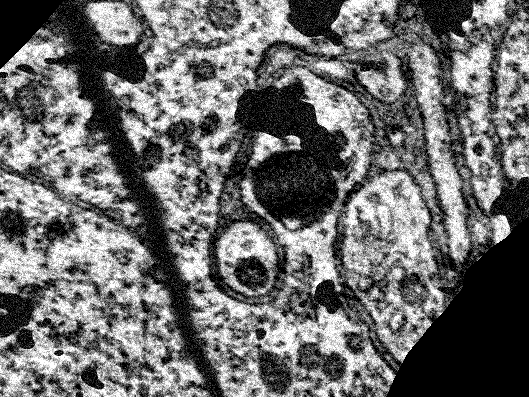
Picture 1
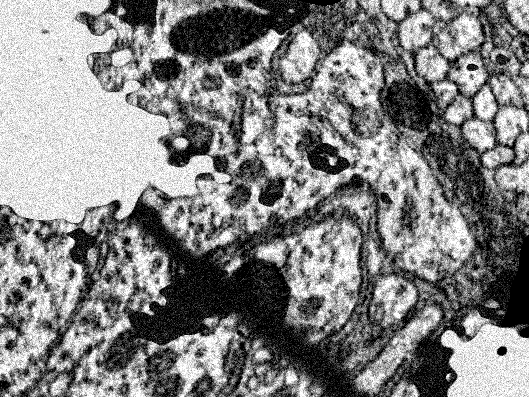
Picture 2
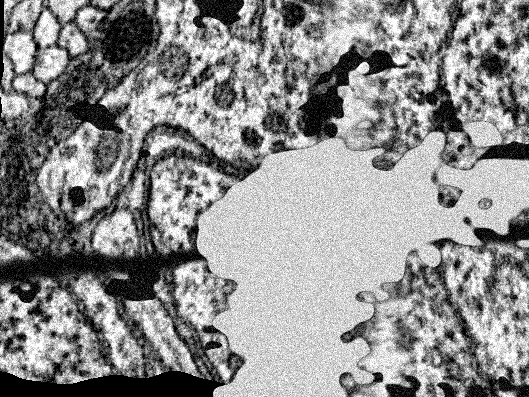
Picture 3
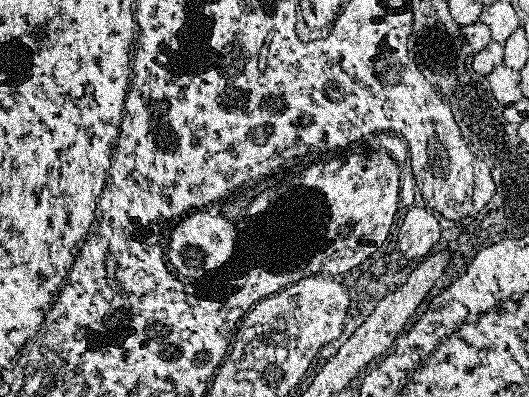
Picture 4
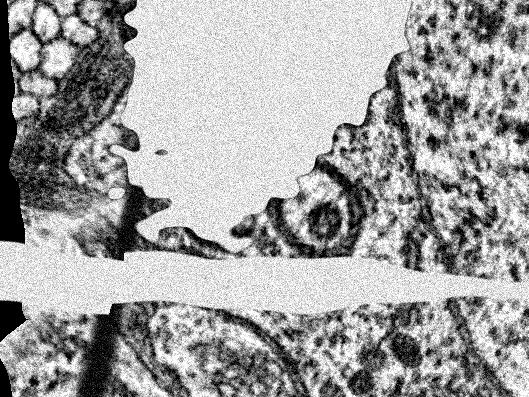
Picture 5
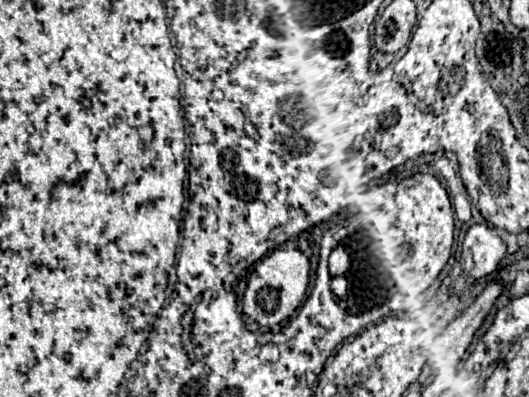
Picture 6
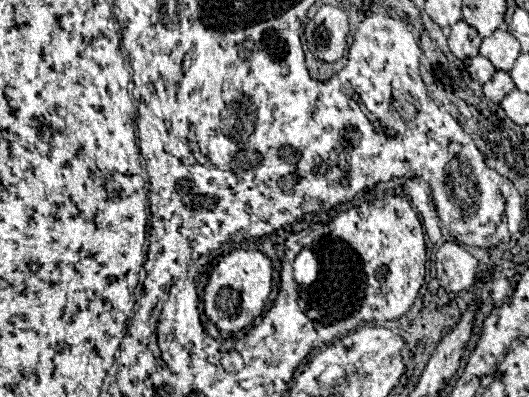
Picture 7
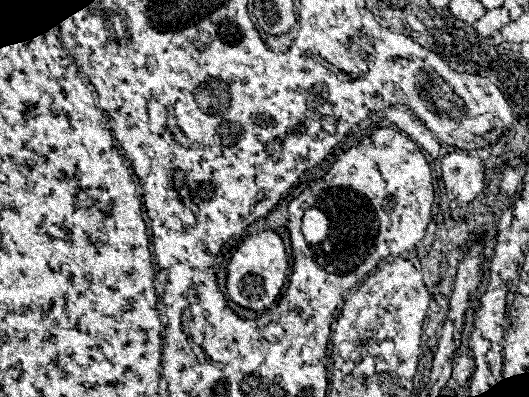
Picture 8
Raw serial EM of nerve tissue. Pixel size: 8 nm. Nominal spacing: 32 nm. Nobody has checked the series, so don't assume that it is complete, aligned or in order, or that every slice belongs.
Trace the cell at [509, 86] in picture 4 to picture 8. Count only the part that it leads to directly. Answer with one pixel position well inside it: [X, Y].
[468, 7]

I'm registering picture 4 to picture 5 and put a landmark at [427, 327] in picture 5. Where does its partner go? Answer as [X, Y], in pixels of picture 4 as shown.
[90, 302]

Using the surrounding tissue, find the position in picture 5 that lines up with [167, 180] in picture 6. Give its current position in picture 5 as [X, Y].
[419, 119]

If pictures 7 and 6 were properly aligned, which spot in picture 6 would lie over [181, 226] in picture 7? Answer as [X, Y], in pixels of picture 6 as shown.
[219, 219]

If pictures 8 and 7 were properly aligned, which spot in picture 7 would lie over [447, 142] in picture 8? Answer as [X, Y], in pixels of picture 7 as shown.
[449, 233]

